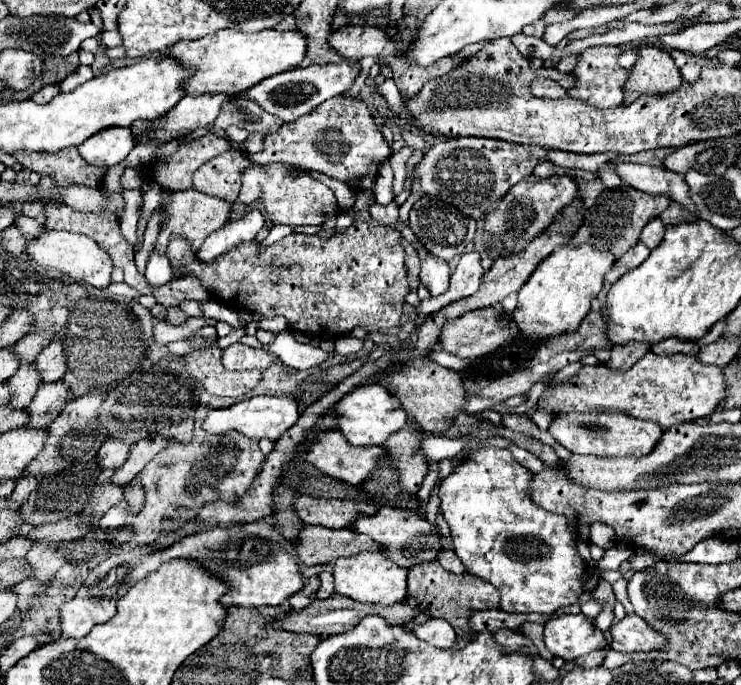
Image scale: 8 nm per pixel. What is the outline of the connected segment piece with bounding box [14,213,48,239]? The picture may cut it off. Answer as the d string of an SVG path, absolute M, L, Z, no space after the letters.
M18 213L18 215L16 215L14 223L16 223L16 225L20 227L20 231L22 231L24 235L28 235L30 239L36 239L36 235L40 235L40 233L48 231L48 229L46 229L44 225L40 225L36 219L30 219L30 217L22 215L22 213Z

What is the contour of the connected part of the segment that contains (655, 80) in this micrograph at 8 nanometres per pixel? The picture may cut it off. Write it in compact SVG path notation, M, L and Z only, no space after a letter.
M640 47L638 61L624 85L624 103L636 101L644 93L662 95L682 85L680 69L674 59L658 47Z

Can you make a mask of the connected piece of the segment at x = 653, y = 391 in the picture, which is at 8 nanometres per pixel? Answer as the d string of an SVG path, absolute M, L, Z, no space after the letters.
M652 351L646 353L632 369L626 371L612 371L612 367L608 367L606 363L600 363L596 367L584 367L578 377L574 377L570 383L556 387L554 391L544 391L538 405L552 409L554 415L562 415L562 413L570 413L570 411L622 411L628 413L632 417L638 419L646 419L646 421L654 421L658 423L662 429L668 429L676 423L686 423L686 421L694 421L698 417L708 417L712 415L718 407L720 407L720 399L724 399L724 369L718 365L708 365L708 363L700 363L698 357L694 355L682 355L682 353L674 353L674 355L654 355Z

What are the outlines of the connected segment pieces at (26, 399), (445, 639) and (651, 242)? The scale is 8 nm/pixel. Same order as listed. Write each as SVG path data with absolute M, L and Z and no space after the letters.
M34 363L20 365L18 371L8 379L10 393L12 393L10 405L16 409L28 407L28 403L34 399L34 393L38 389L40 381L42 381L42 377L40 377L40 371L36 369Z
M428 619L420 625L416 625L414 635L440 649L452 649L454 641L456 641L456 633L452 631L452 625L444 619Z
M652 219L644 229L642 229L642 235L640 235L640 241L648 247L648 249L654 249L664 237L664 223L660 219Z

